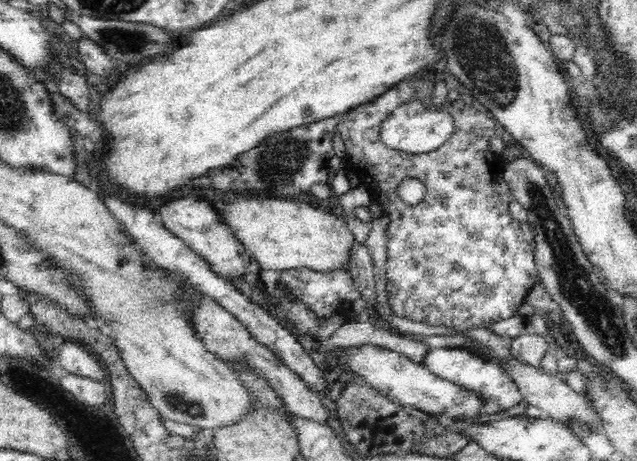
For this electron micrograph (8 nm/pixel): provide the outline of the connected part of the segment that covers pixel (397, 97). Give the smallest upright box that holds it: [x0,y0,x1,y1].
[336,79,539,330]

